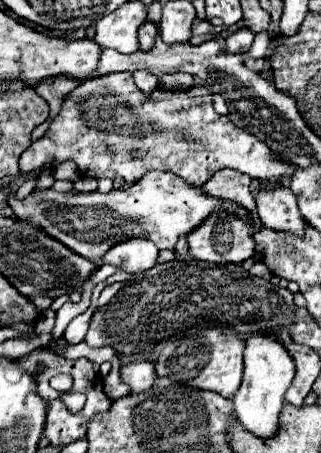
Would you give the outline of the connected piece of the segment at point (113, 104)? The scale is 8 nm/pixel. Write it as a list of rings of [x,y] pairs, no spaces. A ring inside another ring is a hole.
[[[117,72],[105,74],[95,80],[81,82],[71,96],[63,102],[61,112],[49,124],[49,130],[41,136],[41,140],[33,142],[19,158],[21,172],[37,170],[49,162],[65,162],[73,160],[79,166],[79,172],[89,178],[123,178],[127,184],[139,180],[139,176],[147,174],[149,170],[169,170],[191,184],[205,184],[213,172],[221,168],[235,168],[251,178],[257,180],[289,180],[297,166],[285,160],[279,160],[267,144],[255,140],[255,136],[237,128],[227,116],[221,116],[213,110],[211,94],[201,86],[193,84],[187,90],[155,90],[151,96],[145,96],[133,82],[133,74]],[[137,148],[147,148],[139,160],[131,160],[131,152]]]

